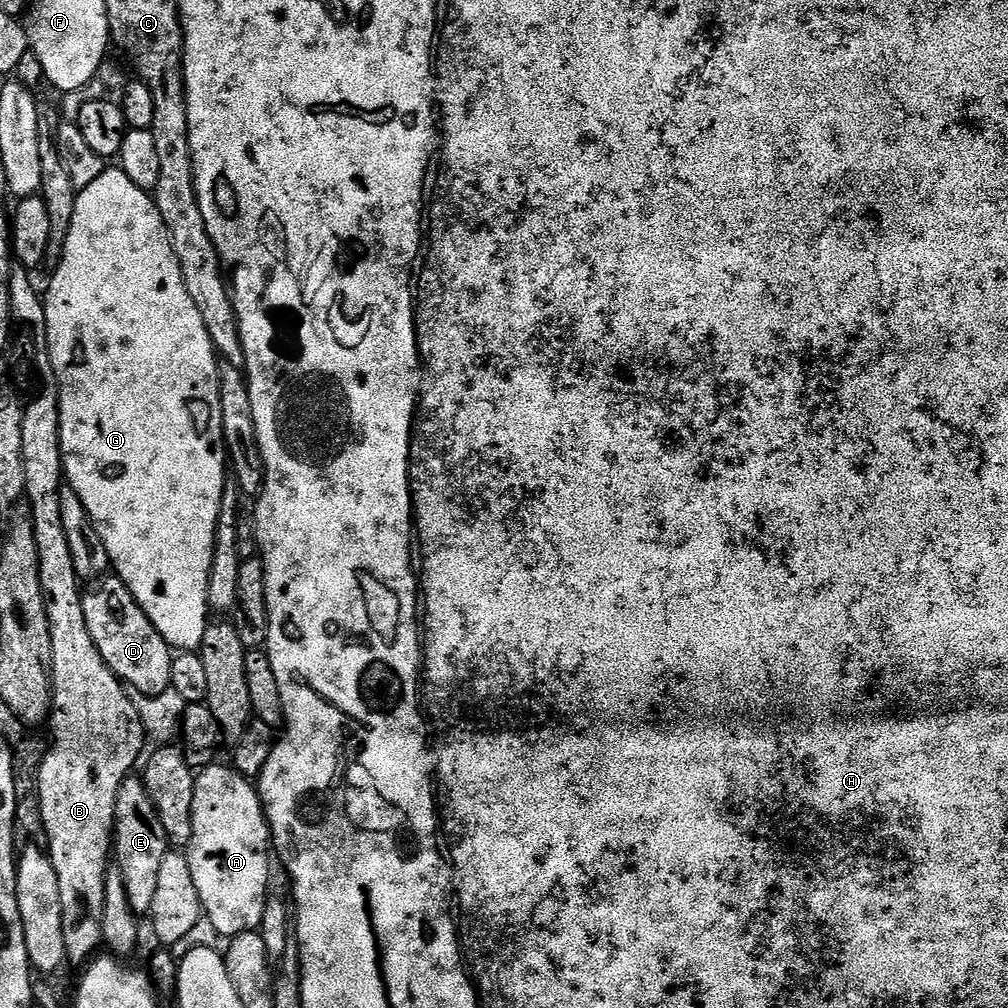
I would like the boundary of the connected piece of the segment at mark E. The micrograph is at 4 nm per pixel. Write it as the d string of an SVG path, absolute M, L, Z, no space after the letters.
M130 774L118 786L116 799L116 826L114 829L114 866L122 874L126 884L126 898L130 900L132 911L148 914L154 894L157 893L158 870L162 860L170 850L166 832L158 818L158 810L146 790L139 775Z

